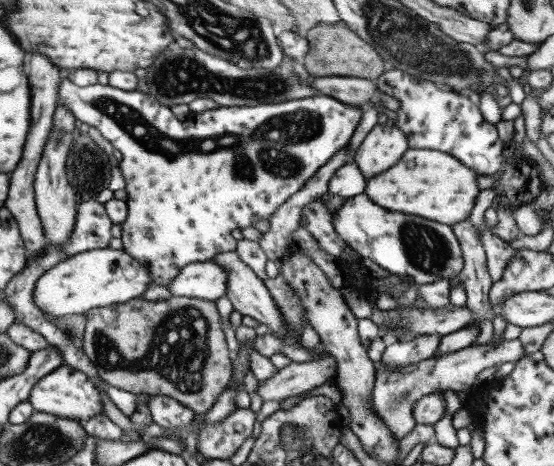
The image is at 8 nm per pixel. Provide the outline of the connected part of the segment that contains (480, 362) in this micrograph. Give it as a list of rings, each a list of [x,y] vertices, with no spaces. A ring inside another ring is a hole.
[[[516,339],[503,340],[494,345],[475,345],[461,348],[448,354],[432,355],[416,364],[401,367],[387,367],[380,360],[375,365],[375,377],[371,390],[371,410],[386,425],[393,440],[399,442],[415,425],[413,419],[413,404],[422,396],[435,393],[437,390],[470,391],[474,378],[480,370],[491,366],[499,366],[503,362],[516,362],[524,355],[520,341]]]

